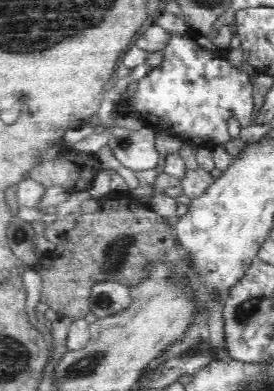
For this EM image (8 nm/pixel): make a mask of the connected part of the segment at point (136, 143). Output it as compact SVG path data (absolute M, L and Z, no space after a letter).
M114 127L107 145L112 155L128 170L135 173L149 172L162 164L155 147L155 134L156 130L148 127L139 131Z

